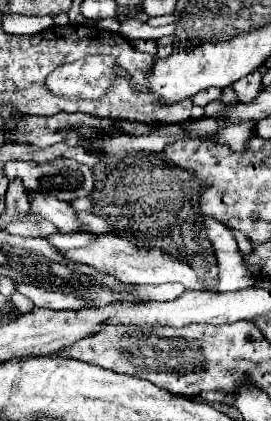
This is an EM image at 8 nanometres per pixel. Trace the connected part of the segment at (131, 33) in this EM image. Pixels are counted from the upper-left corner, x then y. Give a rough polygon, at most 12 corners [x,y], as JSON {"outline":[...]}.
{"outline":[[130,18],[120,23],[127,40],[158,40],[174,34],[176,26],[152,28]]}

